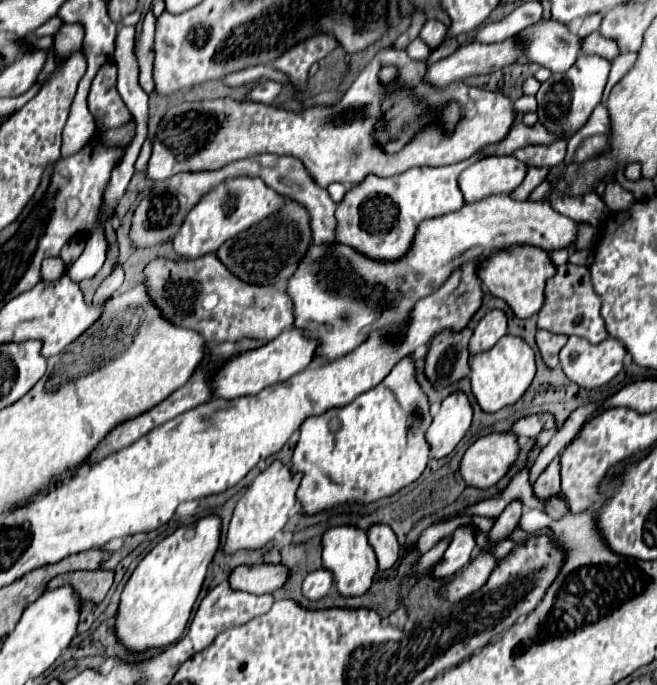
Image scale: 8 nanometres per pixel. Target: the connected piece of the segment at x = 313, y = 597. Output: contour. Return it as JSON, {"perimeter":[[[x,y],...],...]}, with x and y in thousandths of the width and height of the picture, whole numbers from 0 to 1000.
{"perimeter":[[[484,831],[472,836],[460,851],[460,869],[472,877],[487,877],[505,857],[505,836],[496,831]]]}

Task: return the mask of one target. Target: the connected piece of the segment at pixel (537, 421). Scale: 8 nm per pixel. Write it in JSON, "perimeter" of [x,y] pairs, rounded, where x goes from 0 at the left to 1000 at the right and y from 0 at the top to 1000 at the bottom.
{"perimeter":[[[825,603],[825,606],[807,606],[807,609],[798,609],[791,615],[782,618],[779,629],[785,635],[795,635],[795,638],[819,638],[825,629],[831,626],[849,626],[846,615],[843,615],[843,606],[837,603]]]}

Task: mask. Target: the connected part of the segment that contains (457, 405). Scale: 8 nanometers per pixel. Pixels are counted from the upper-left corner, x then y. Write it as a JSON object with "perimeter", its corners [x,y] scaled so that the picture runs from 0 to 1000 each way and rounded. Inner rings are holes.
{"perimeter":[[[703,571],[682,577],[673,585],[670,603],[661,609],[648,629],[648,644],[654,650],[654,664],[661,670],[682,667],[691,653],[706,641],[718,615],[718,594]]]}

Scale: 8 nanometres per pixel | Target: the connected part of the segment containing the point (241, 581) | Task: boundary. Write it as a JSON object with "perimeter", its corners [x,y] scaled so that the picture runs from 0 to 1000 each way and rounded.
{"perimeter":[[[387,825],[387,828],[362,828],[350,839],[353,860],[402,869],[417,866],[420,860],[432,857],[438,848],[441,834],[432,825]]]}

